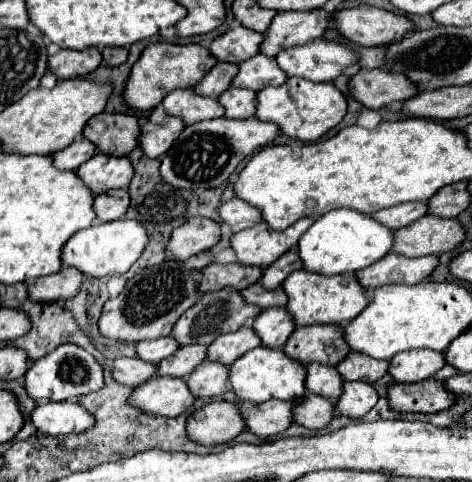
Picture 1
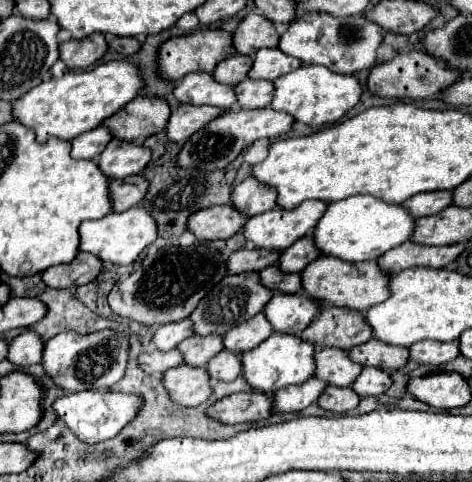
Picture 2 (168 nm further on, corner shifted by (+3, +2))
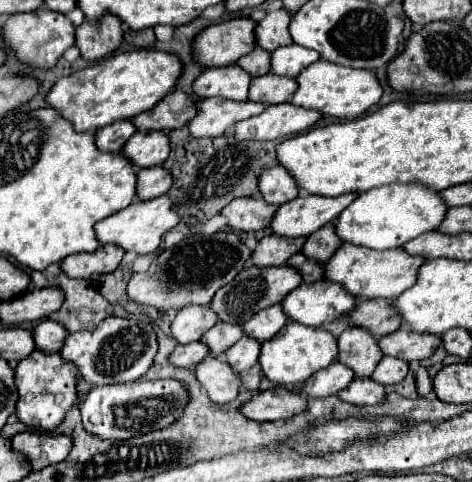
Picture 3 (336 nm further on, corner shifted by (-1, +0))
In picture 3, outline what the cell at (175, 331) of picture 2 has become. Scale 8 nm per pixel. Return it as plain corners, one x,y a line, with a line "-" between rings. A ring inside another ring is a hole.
208,306
182,308
170,324
170,336
178,344
190,344
216,324
216,314

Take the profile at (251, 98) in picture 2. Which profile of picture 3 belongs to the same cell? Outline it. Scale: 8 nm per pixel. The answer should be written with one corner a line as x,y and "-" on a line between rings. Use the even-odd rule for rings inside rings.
266,74
252,78
248,100
262,104
282,104
292,98
292,90
296,90
294,78

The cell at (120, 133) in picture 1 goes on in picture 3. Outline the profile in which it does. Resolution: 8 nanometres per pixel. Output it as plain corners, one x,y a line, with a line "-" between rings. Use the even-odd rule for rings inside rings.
174,90
166,94
152,110
134,116
130,122
136,126
136,130
142,132
152,132
152,130
164,132
184,126
194,116
196,116
196,102
182,90

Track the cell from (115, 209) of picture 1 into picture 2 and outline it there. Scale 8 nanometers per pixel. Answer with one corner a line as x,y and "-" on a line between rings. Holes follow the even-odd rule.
142,174
128,176
124,180
112,180
112,204
114,212
124,212
144,200
144,194
148,192
148,180
142,178

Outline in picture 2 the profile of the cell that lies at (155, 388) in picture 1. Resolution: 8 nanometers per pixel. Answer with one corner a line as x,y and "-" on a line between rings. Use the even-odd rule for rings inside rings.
188,364
168,370
164,386
170,392
170,398
180,406
200,406
212,394
208,370

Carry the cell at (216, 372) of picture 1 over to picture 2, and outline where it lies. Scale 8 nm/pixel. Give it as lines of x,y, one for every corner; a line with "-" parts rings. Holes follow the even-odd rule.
222,350
218,352
210,362
208,362
208,372
212,380
224,380
230,382
236,376
240,376
242,366
240,366
240,354
230,352
230,350

